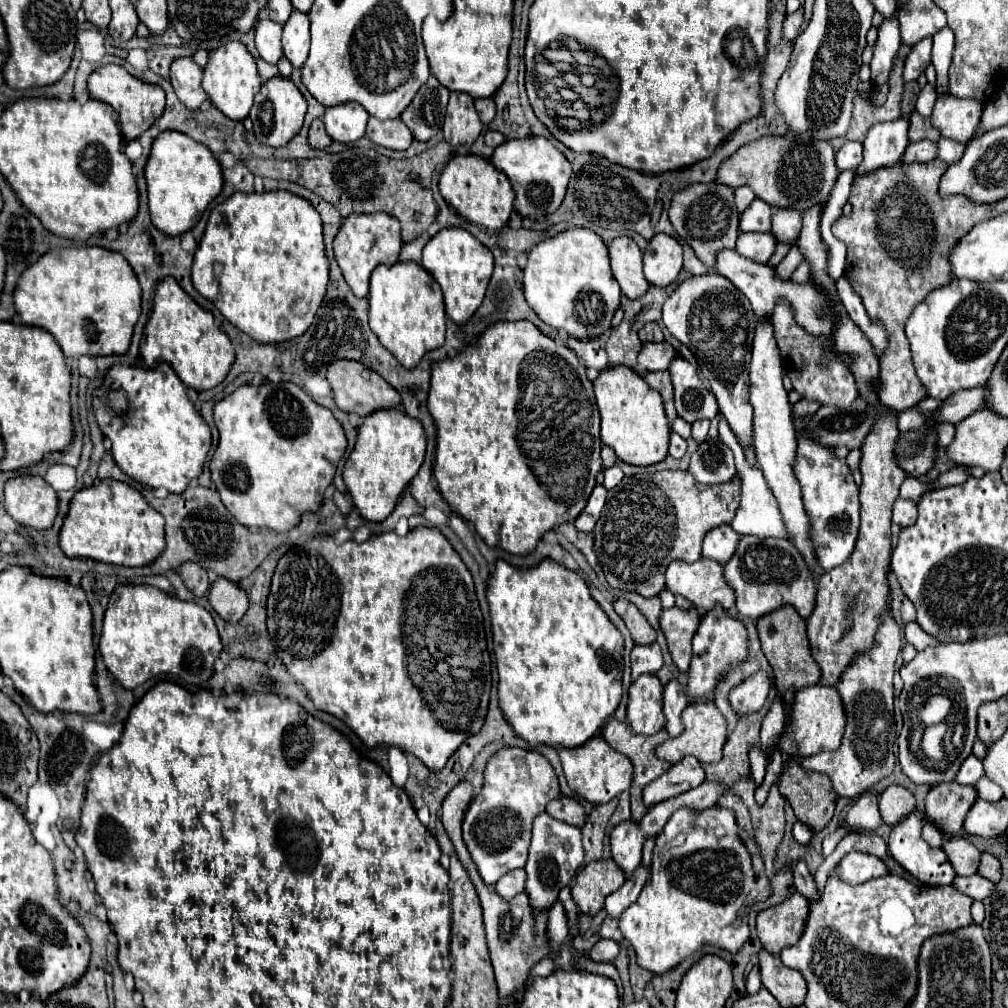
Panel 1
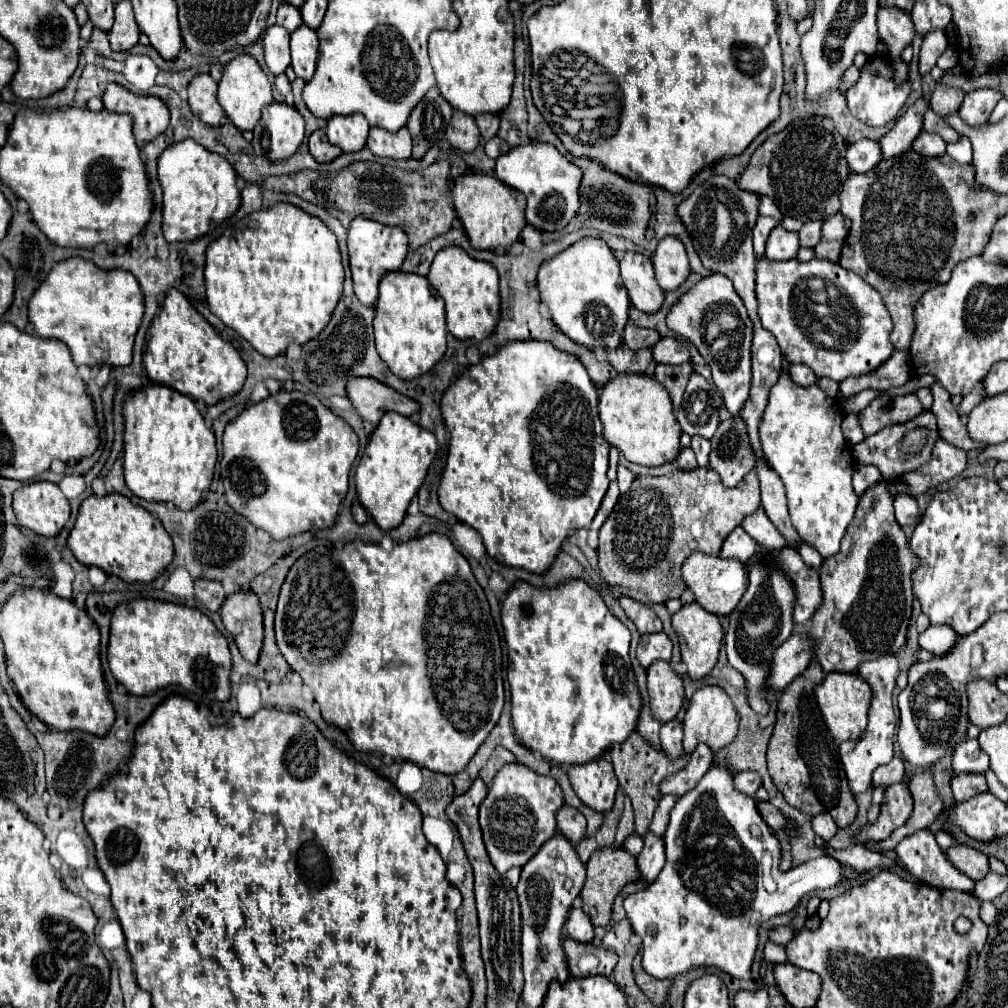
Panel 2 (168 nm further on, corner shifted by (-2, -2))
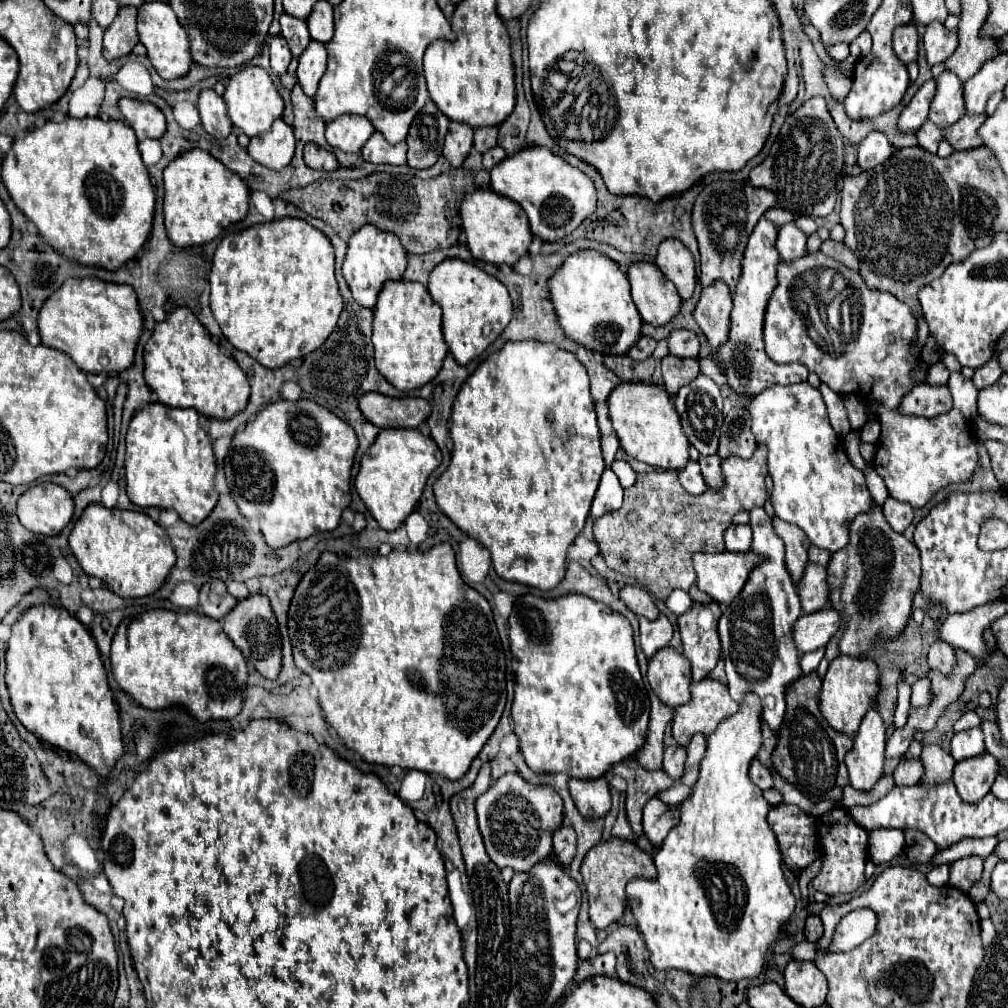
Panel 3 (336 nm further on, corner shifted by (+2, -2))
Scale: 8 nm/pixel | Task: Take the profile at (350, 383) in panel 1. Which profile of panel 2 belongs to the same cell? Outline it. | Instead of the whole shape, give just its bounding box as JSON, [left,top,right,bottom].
[348,378,420,424]

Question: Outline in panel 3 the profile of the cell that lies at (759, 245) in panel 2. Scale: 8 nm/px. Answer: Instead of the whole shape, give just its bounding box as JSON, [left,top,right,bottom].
[720,218,808,396]

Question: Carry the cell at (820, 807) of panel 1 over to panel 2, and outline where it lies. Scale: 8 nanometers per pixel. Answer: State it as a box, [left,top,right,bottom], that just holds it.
[768,660,858,826]

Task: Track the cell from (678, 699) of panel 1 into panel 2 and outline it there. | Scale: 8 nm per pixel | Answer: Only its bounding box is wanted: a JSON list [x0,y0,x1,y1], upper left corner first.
[660,720,686,760]

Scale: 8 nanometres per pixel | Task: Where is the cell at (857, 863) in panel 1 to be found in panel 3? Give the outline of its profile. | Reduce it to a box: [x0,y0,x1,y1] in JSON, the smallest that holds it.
[628,694,794,982]

